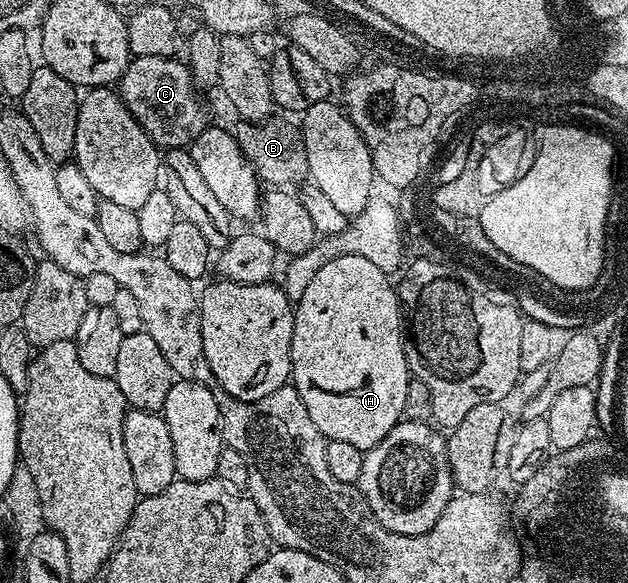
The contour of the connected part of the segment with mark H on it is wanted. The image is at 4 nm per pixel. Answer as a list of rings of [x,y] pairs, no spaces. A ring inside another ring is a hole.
[[[342,256],[326,263],[322,270],[318,270],[318,274],[314,274],[310,286],[306,286],[302,298],[294,305],[290,384],[291,387],[298,390],[306,410],[310,412],[314,426],[318,426],[320,433],[328,440],[350,442],[350,446],[358,446],[367,450],[374,447],[378,442],[382,442],[382,438],[386,438],[386,434],[394,425],[401,423],[406,406],[406,386],[410,379],[410,359],[408,360],[407,354],[404,353],[404,340],[400,337],[400,310],[402,311],[402,303],[389,275],[383,273],[378,266],[374,266],[373,262],[358,256]]]

